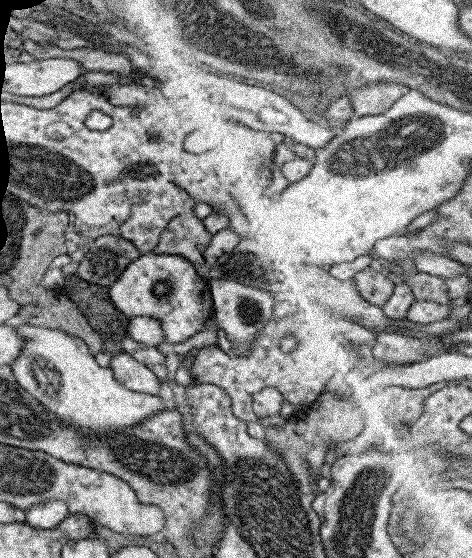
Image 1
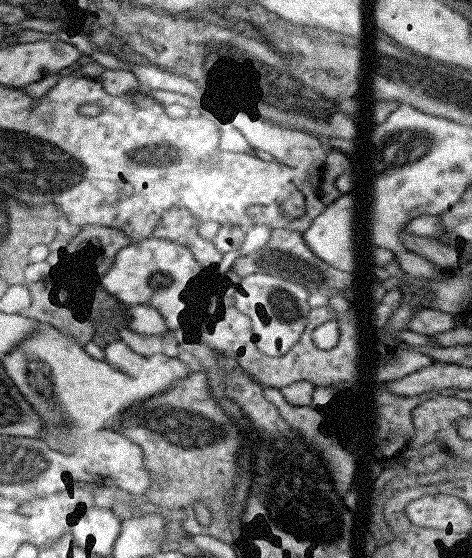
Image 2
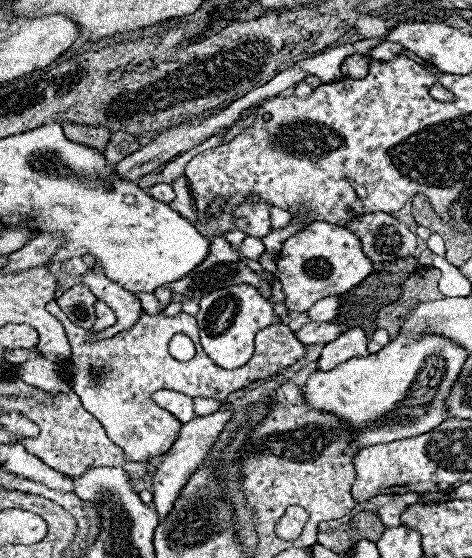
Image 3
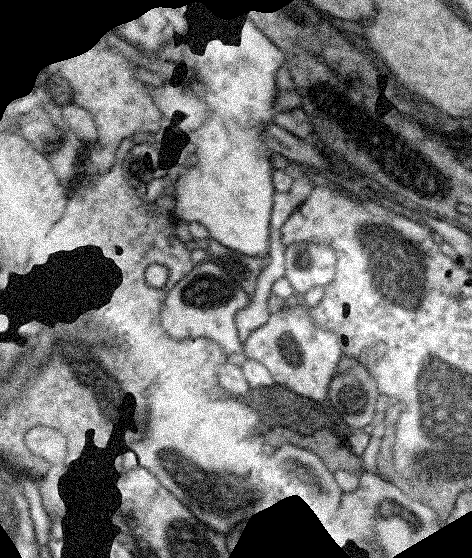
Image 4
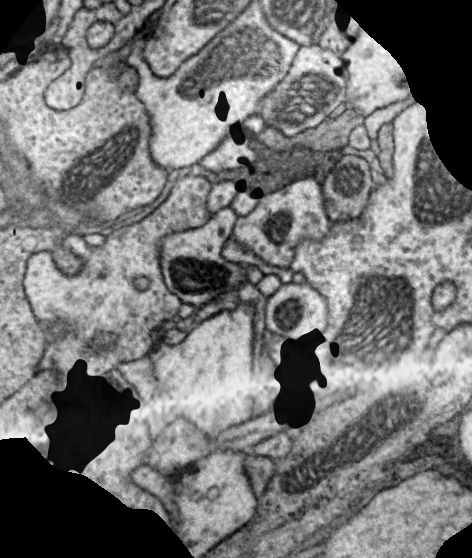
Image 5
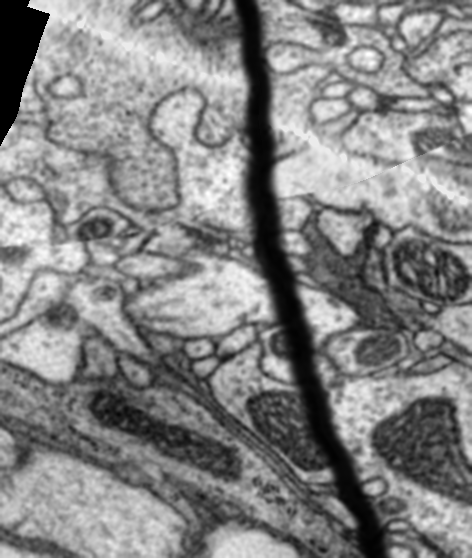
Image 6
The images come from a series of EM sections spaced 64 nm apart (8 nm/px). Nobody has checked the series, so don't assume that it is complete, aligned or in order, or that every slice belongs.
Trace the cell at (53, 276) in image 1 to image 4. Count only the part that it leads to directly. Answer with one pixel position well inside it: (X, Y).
(346, 480)

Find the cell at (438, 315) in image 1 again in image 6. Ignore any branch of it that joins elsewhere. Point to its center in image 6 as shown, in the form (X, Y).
(22, 190)

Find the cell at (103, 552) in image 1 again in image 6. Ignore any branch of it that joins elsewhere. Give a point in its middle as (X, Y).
(416, 26)

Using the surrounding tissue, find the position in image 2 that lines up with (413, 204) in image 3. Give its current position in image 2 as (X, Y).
(58, 218)

